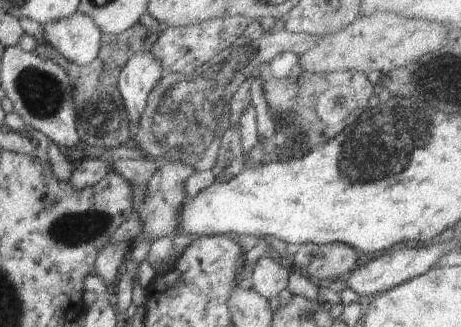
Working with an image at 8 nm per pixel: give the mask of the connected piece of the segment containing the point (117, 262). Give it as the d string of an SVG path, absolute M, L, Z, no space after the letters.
M114 242L106 244L98 252L95 261L95 275L104 279L110 293L115 291L120 272L125 265L124 259L127 257L127 250L131 244L130 242Z

